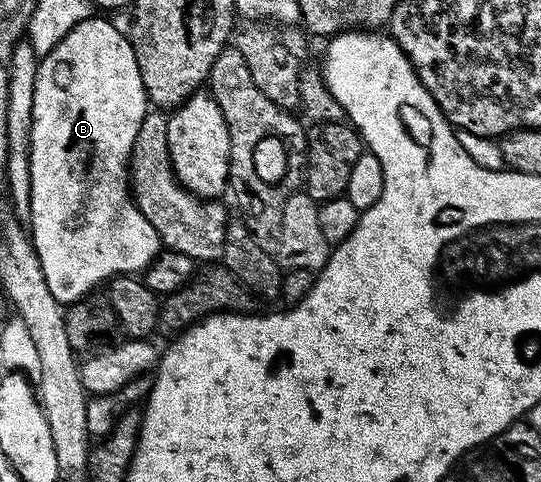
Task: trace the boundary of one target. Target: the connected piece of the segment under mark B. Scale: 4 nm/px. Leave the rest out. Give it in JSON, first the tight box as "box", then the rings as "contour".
{"box":[27,16,163,304],"contour":[[[90,16],[81,23],[75,24],[55,45],[54,50],[38,61],[35,76],[35,104],[31,128],[31,216],[27,226],[31,231],[33,247],[39,256],[39,264],[43,268],[43,276],[47,276],[47,288],[51,288],[51,296],[55,296],[55,300],[62,304],[81,301],[92,291],[89,289],[99,285],[101,281],[104,283],[114,276],[133,276],[138,272],[144,272],[163,249],[155,228],[147,224],[147,216],[143,216],[143,212],[139,212],[139,208],[134,204],[129,185],[131,148],[135,144],[135,136],[139,133],[139,124],[143,124],[143,116],[147,113],[147,95],[143,88],[143,80],[139,76],[139,64],[128,37],[122,31],[120,34],[105,19],[108,17],[97,17],[101,18]]]}

